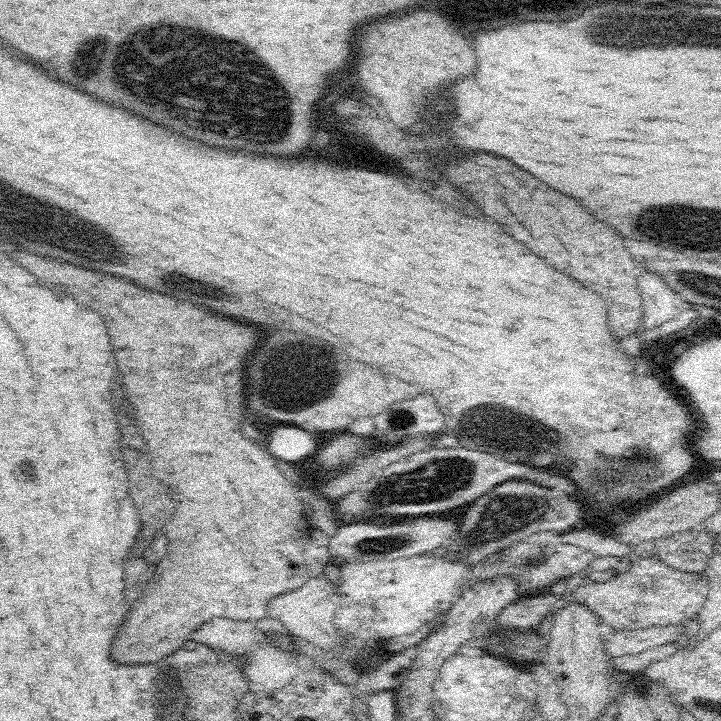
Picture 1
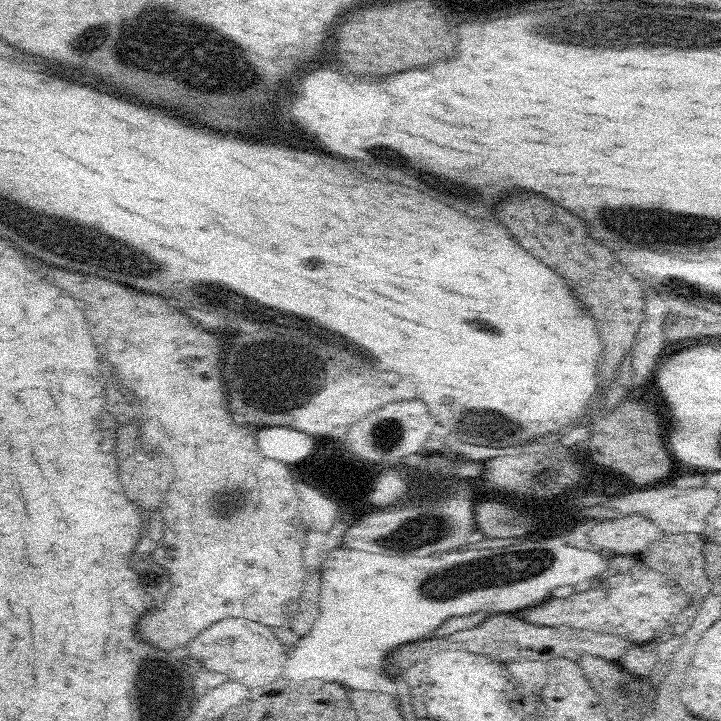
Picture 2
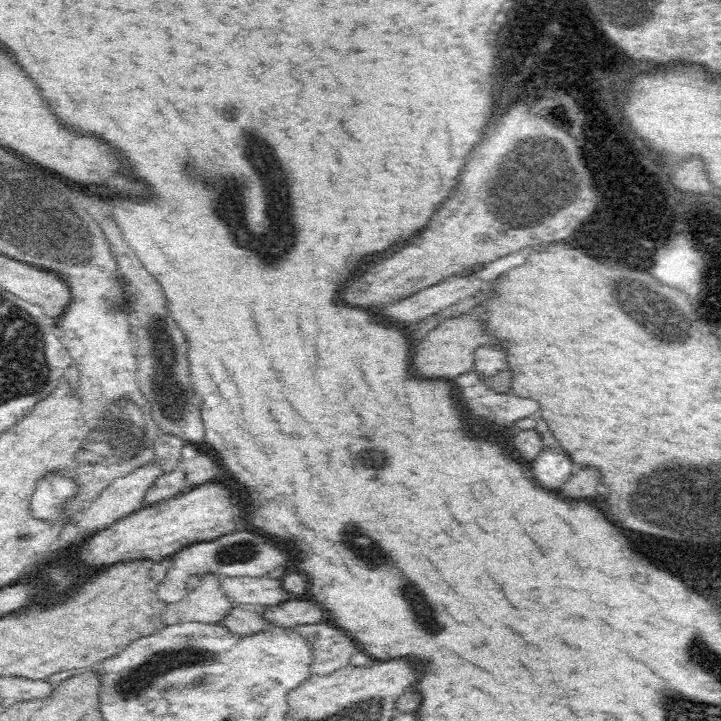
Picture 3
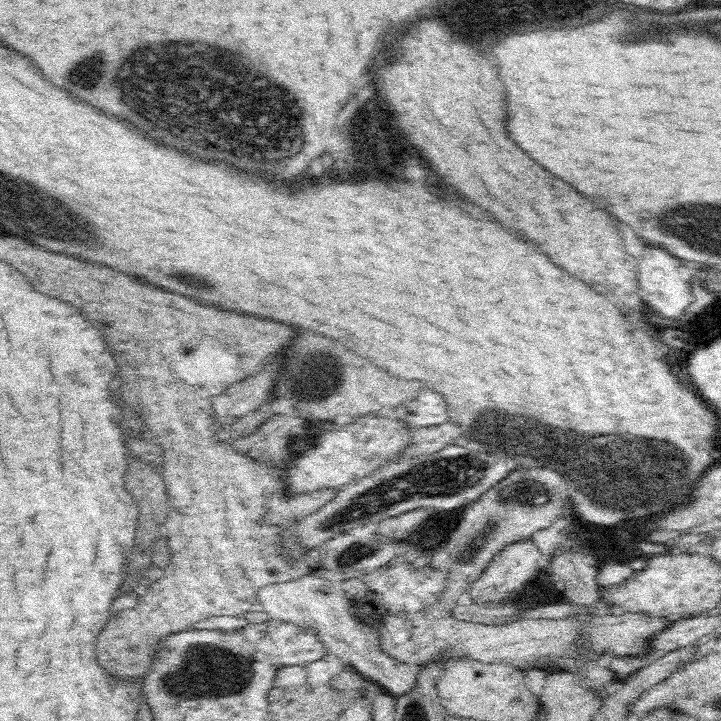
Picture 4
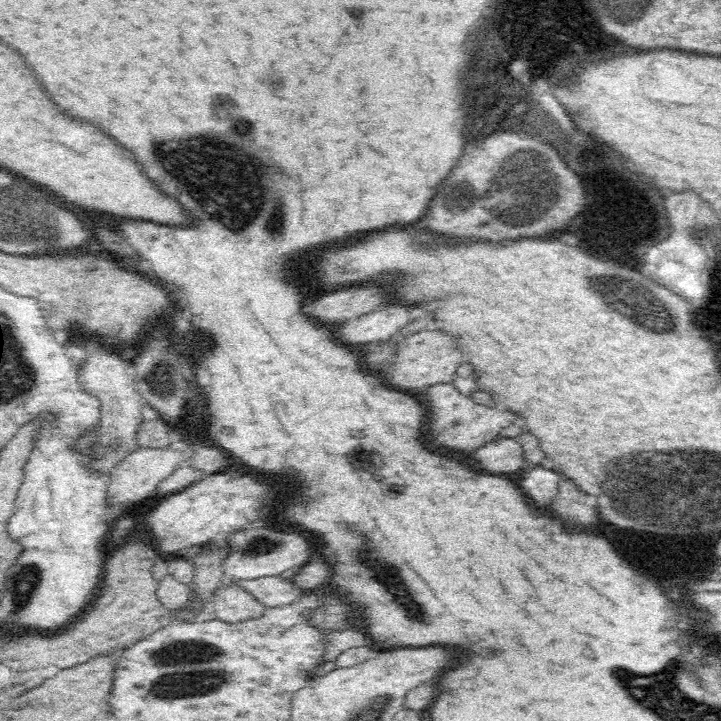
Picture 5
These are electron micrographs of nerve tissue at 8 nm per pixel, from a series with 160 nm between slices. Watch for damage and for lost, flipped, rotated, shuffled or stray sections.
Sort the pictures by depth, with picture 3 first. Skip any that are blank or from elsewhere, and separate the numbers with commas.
3, 5, 4, 1, 2

